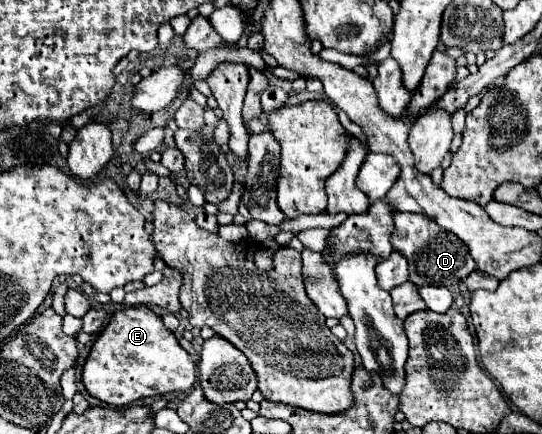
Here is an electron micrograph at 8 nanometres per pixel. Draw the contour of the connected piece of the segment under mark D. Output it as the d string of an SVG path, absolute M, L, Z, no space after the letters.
M394 213L394 223L396 229L392 235L392 247L406 257L410 267L410 281L414 285L454 287L476 269L468 247L454 233L440 229L432 219L416 213Z

